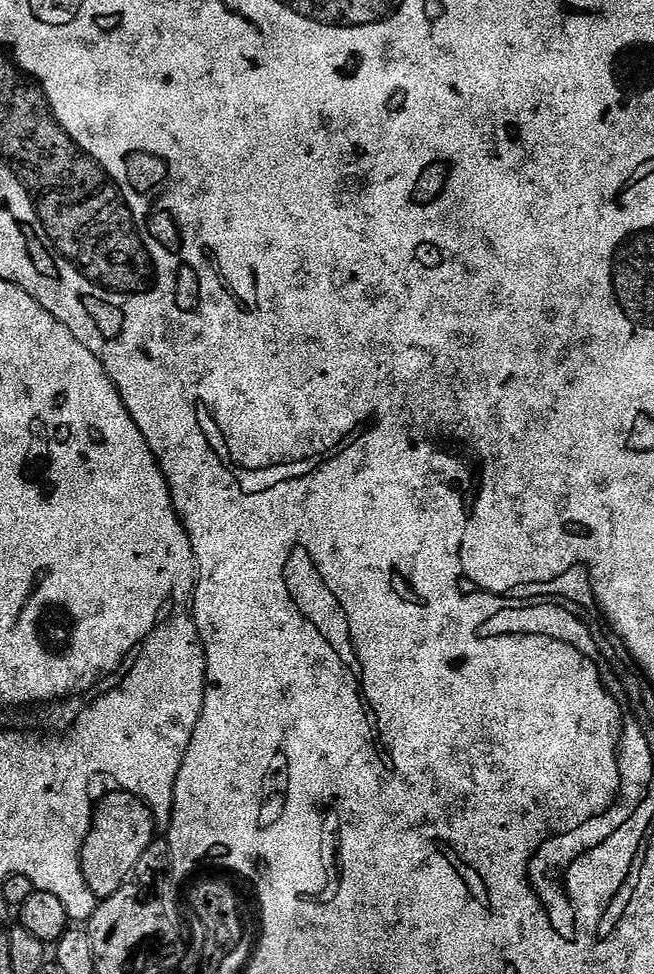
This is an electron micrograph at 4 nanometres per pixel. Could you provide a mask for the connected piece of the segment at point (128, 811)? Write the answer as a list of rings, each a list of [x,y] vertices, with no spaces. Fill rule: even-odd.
[[[115,791],[97,801],[91,832],[80,855],[83,877],[97,901],[112,897],[133,877],[142,854],[149,849],[158,834],[153,812],[144,802],[129,792]]]

